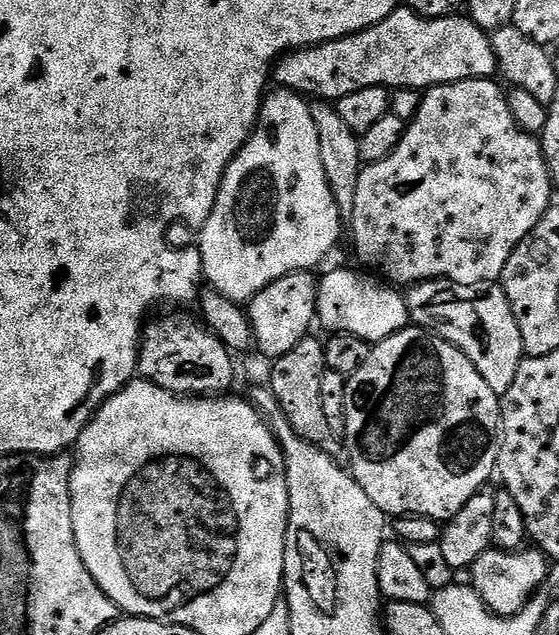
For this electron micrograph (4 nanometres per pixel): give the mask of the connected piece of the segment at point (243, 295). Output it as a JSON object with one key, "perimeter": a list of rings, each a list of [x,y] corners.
{"perimeter":[[[283,87],[273,88],[265,96],[264,102],[260,104],[260,118],[256,121],[256,130],[250,135],[250,139],[244,144],[242,151],[238,151],[238,155],[226,167],[226,175],[222,179],[220,190],[214,203],[214,211],[210,211],[206,223],[199,226],[198,233],[200,233],[200,242],[198,242],[198,248],[202,255],[204,277],[206,278],[207,284],[213,289],[222,291],[222,295],[226,295],[232,301],[247,303],[252,300],[254,295],[258,295],[258,291],[270,287],[270,283],[274,283],[286,275],[297,271],[315,270],[317,268],[315,265],[319,261],[326,260],[328,252],[339,243],[340,224],[342,224],[340,208],[330,189],[330,183],[326,177],[326,167],[322,167],[322,153],[319,151],[318,129],[315,127],[314,118],[310,113],[309,102],[301,94],[293,93],[291,89]]]}

